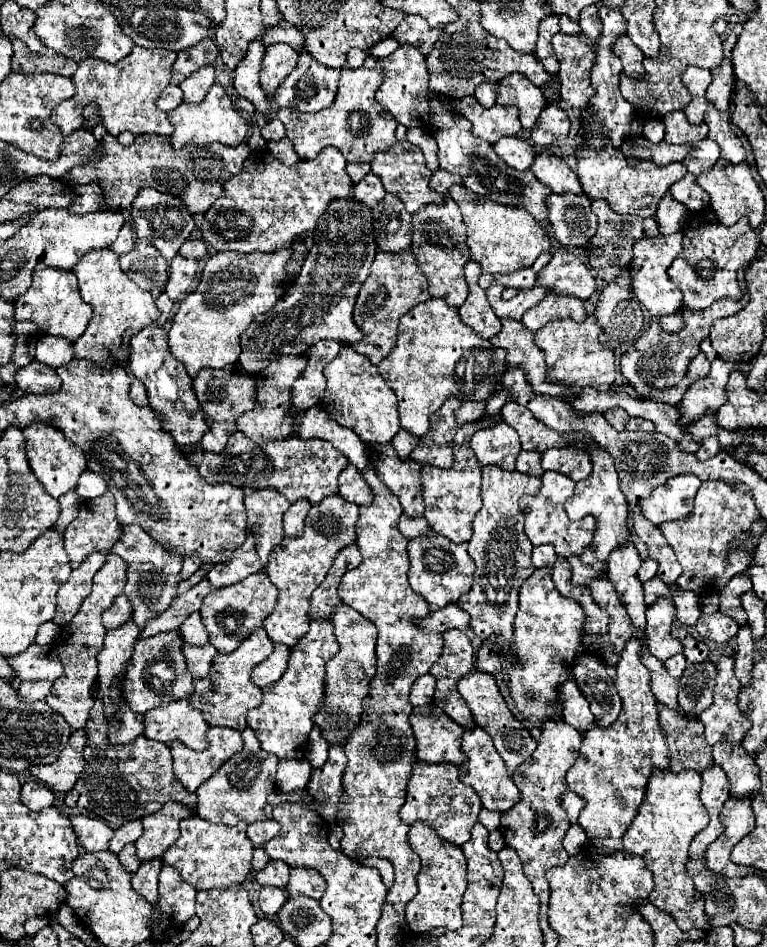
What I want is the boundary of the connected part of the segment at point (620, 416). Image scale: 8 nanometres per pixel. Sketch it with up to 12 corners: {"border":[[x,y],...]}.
{"border":[[623,409],[605,411],[603,417],[617,431],[625,431],[629,421]]}

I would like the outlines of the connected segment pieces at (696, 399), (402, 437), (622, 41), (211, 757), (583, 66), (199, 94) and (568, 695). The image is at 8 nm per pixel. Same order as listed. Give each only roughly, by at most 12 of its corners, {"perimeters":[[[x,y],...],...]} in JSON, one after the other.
{"perimeters":[[[717,357],[707,377],[691,383],[679,403],[681,427],[727,401],[731,371],[747,377],[751,363]],[[399,429],[391,439],[395,453],[403,459],[417,447],[419,437]],[[621,35],[613,53],[623,63],[623,73],[643,75],[643,53]],[[209,727],[201,753],[171,745],[175,777],[197,791],[243,747],[241,733]],[[553,35],[561,99],[583,107],[595,93],[593,45]],[[201,67],[181,89],[185,101],[201,103],[215,81],[215,67]],[[573,677],[561,685],[563,719],[579,731],[595,727]]]}

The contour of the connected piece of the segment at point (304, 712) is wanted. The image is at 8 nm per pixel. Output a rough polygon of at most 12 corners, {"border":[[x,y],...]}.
{"border":[[311,621],[247,725],[263,751],[305,757],[339,645]]}

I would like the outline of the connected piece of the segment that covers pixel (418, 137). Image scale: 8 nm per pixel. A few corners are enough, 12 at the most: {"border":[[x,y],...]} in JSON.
{"border":[[421,127],[407,129],[407,141],[423,151],[429,167],[437,169],[437,143]]}

